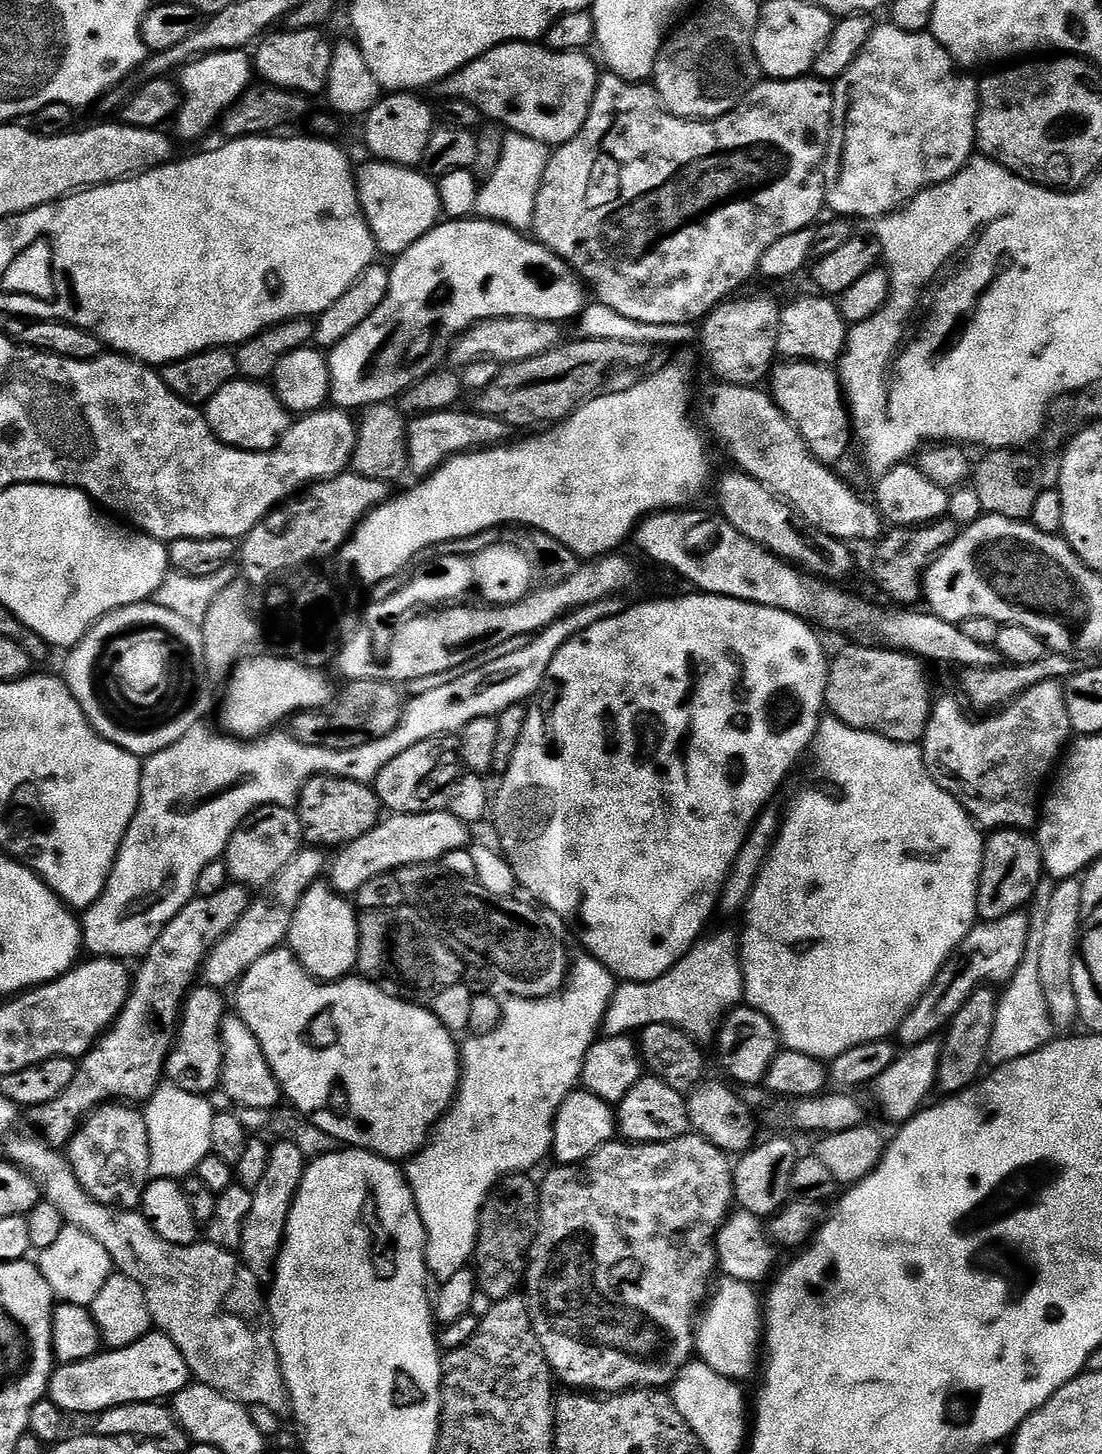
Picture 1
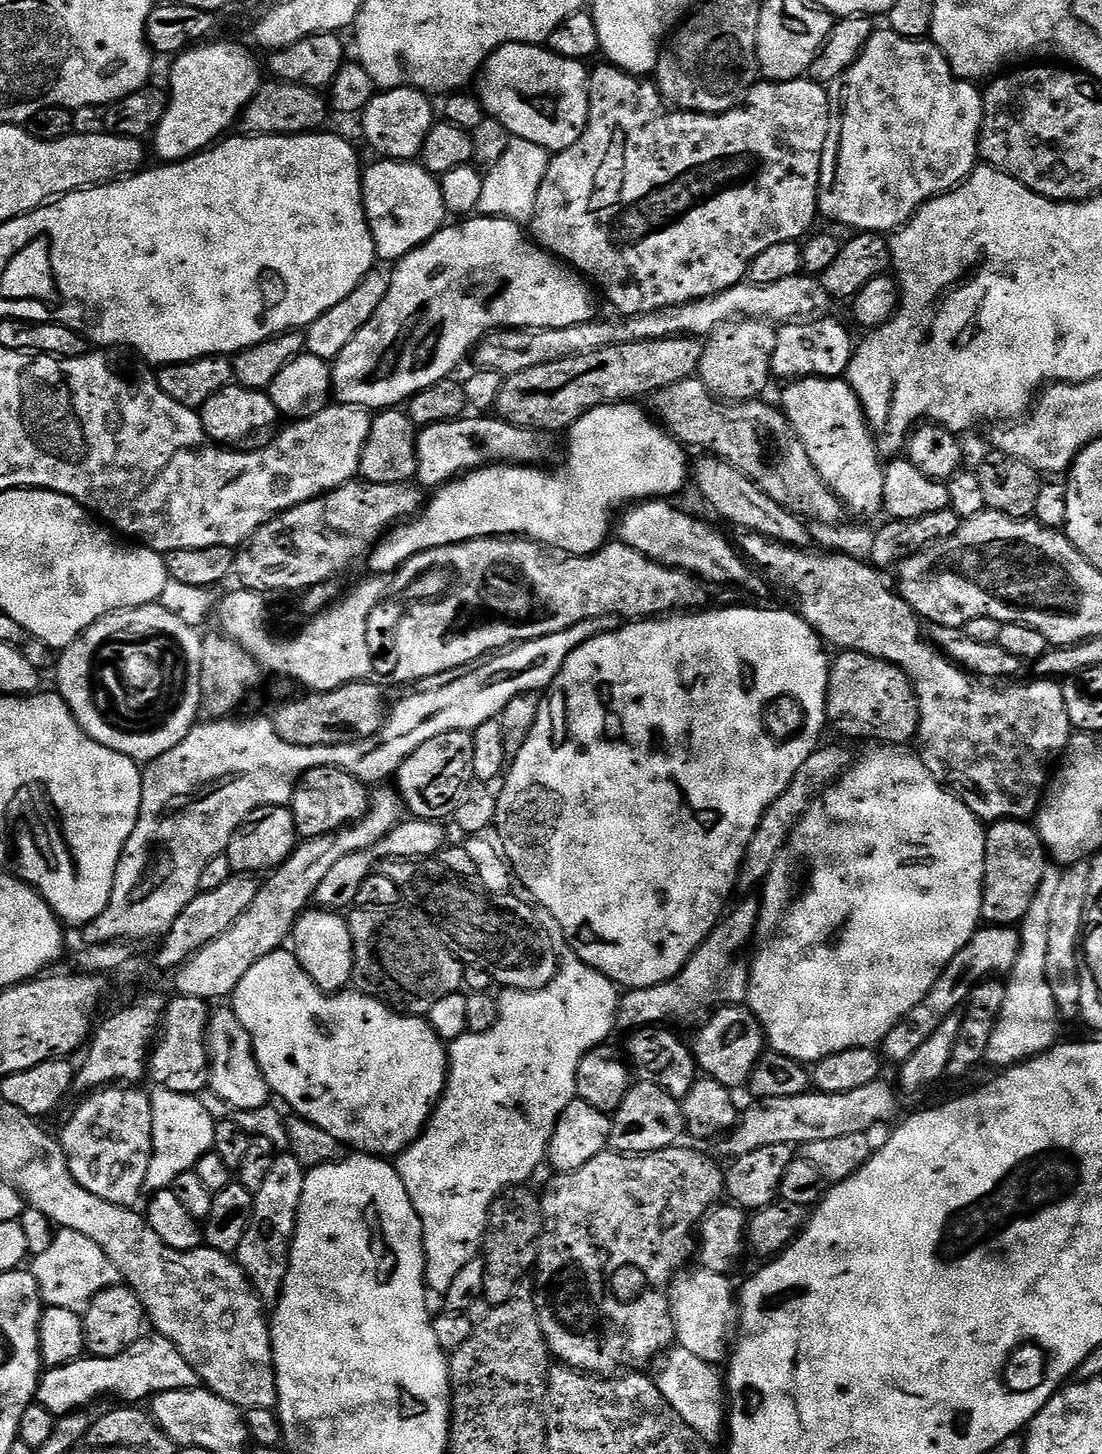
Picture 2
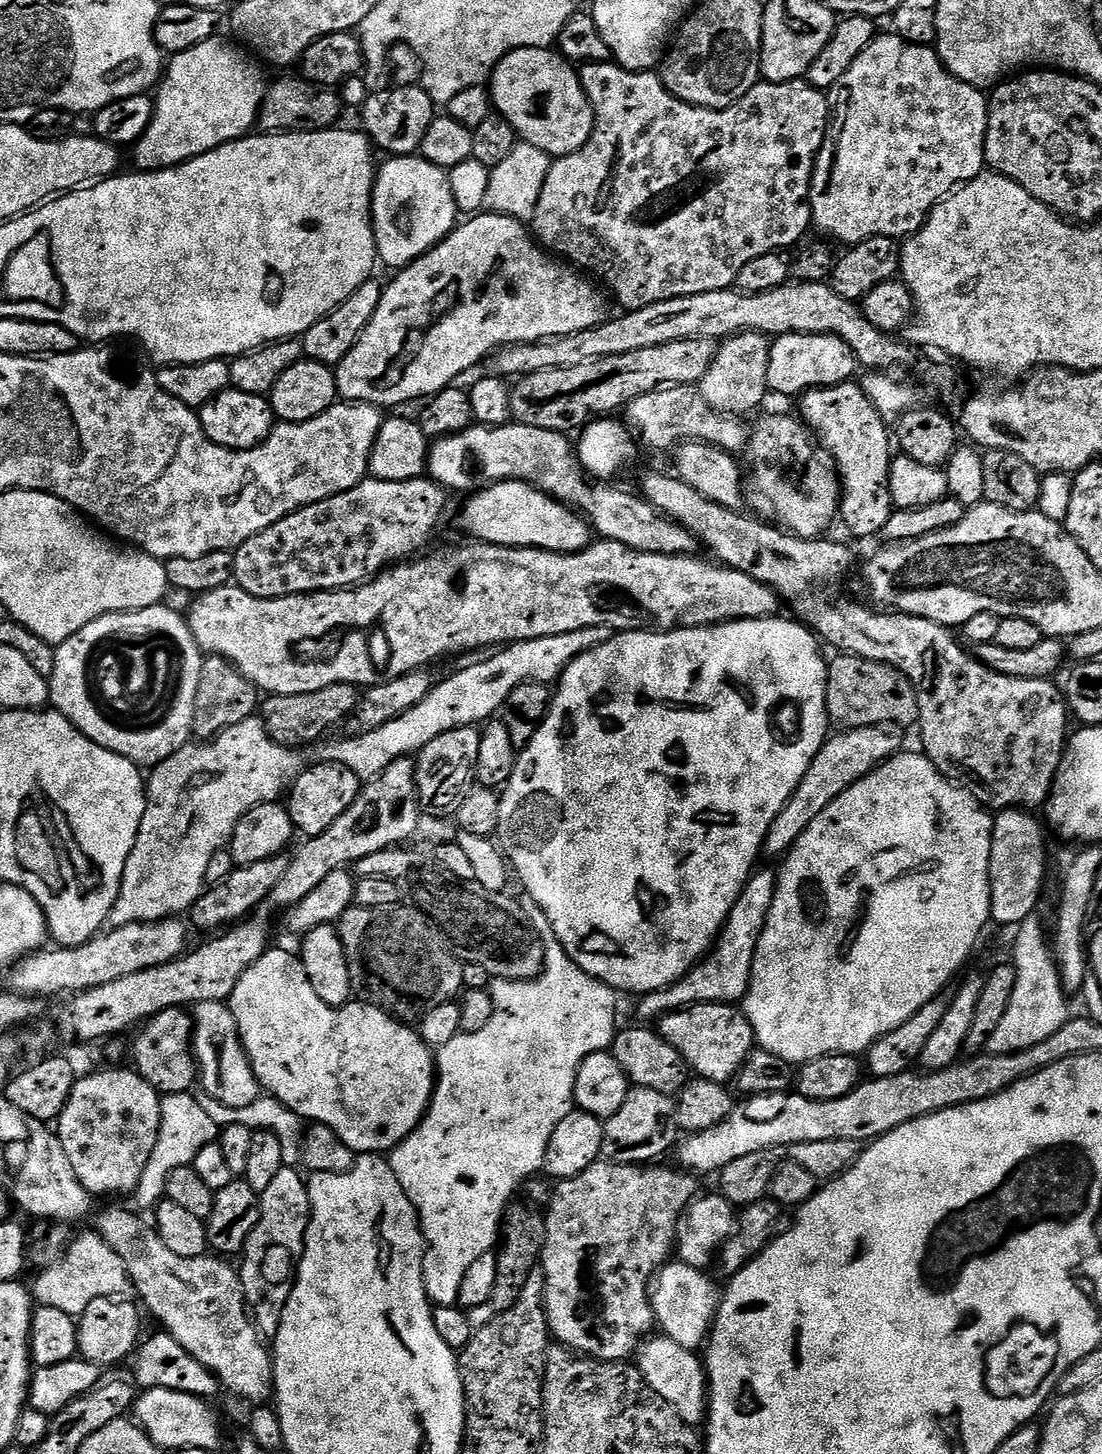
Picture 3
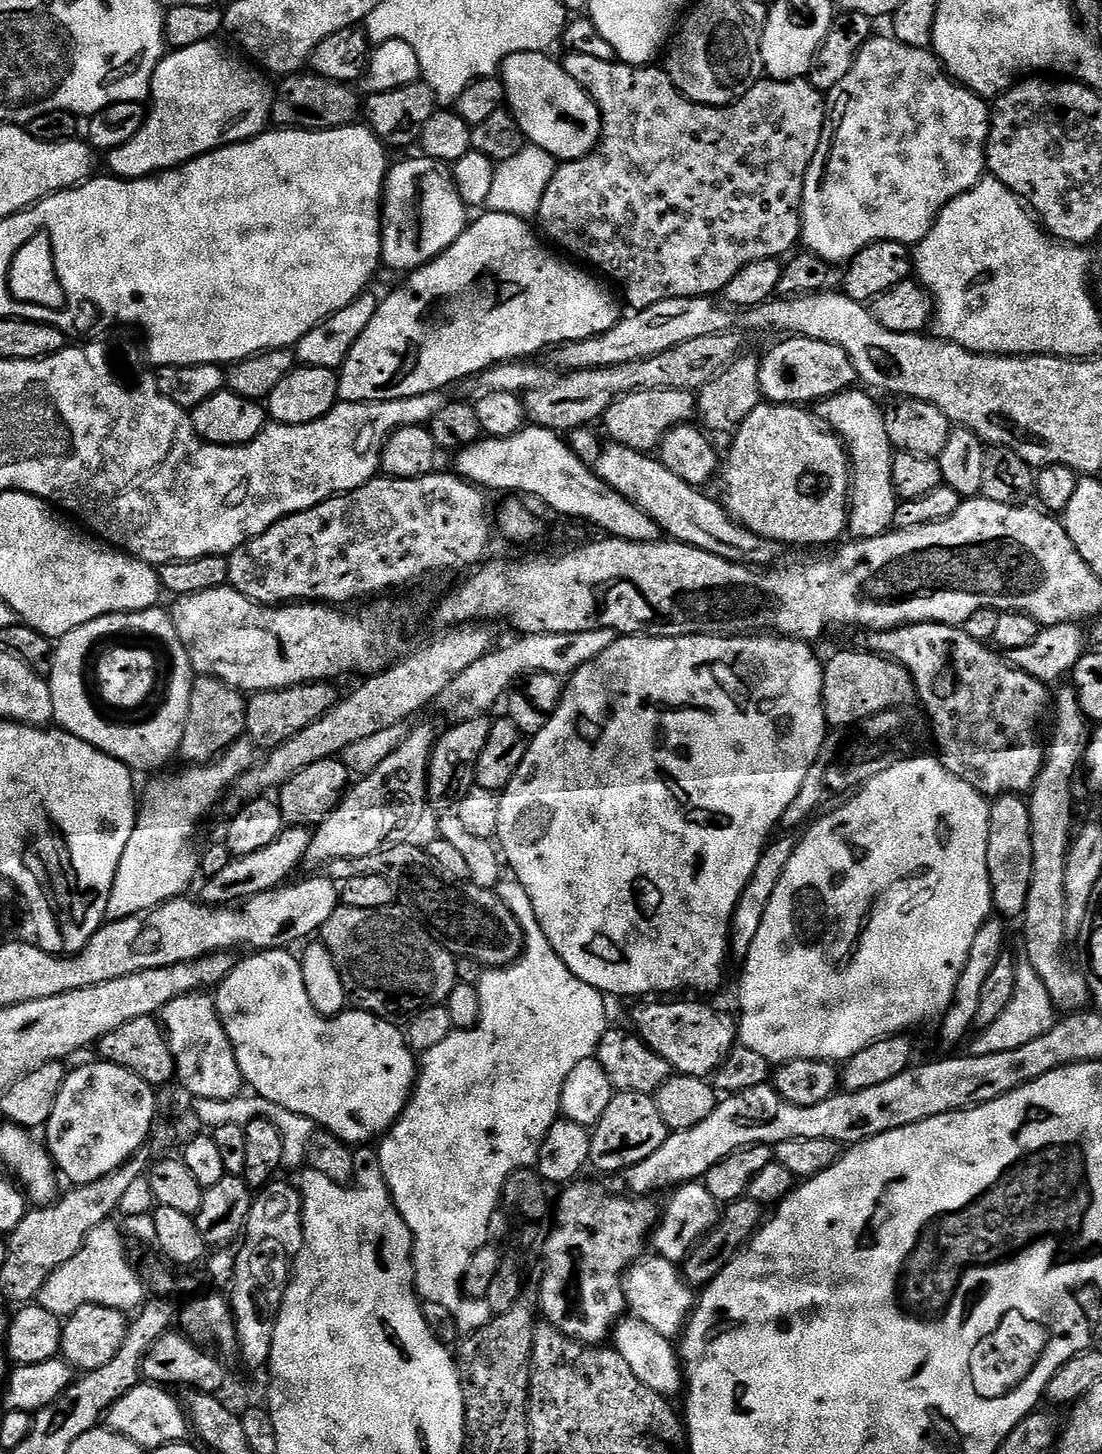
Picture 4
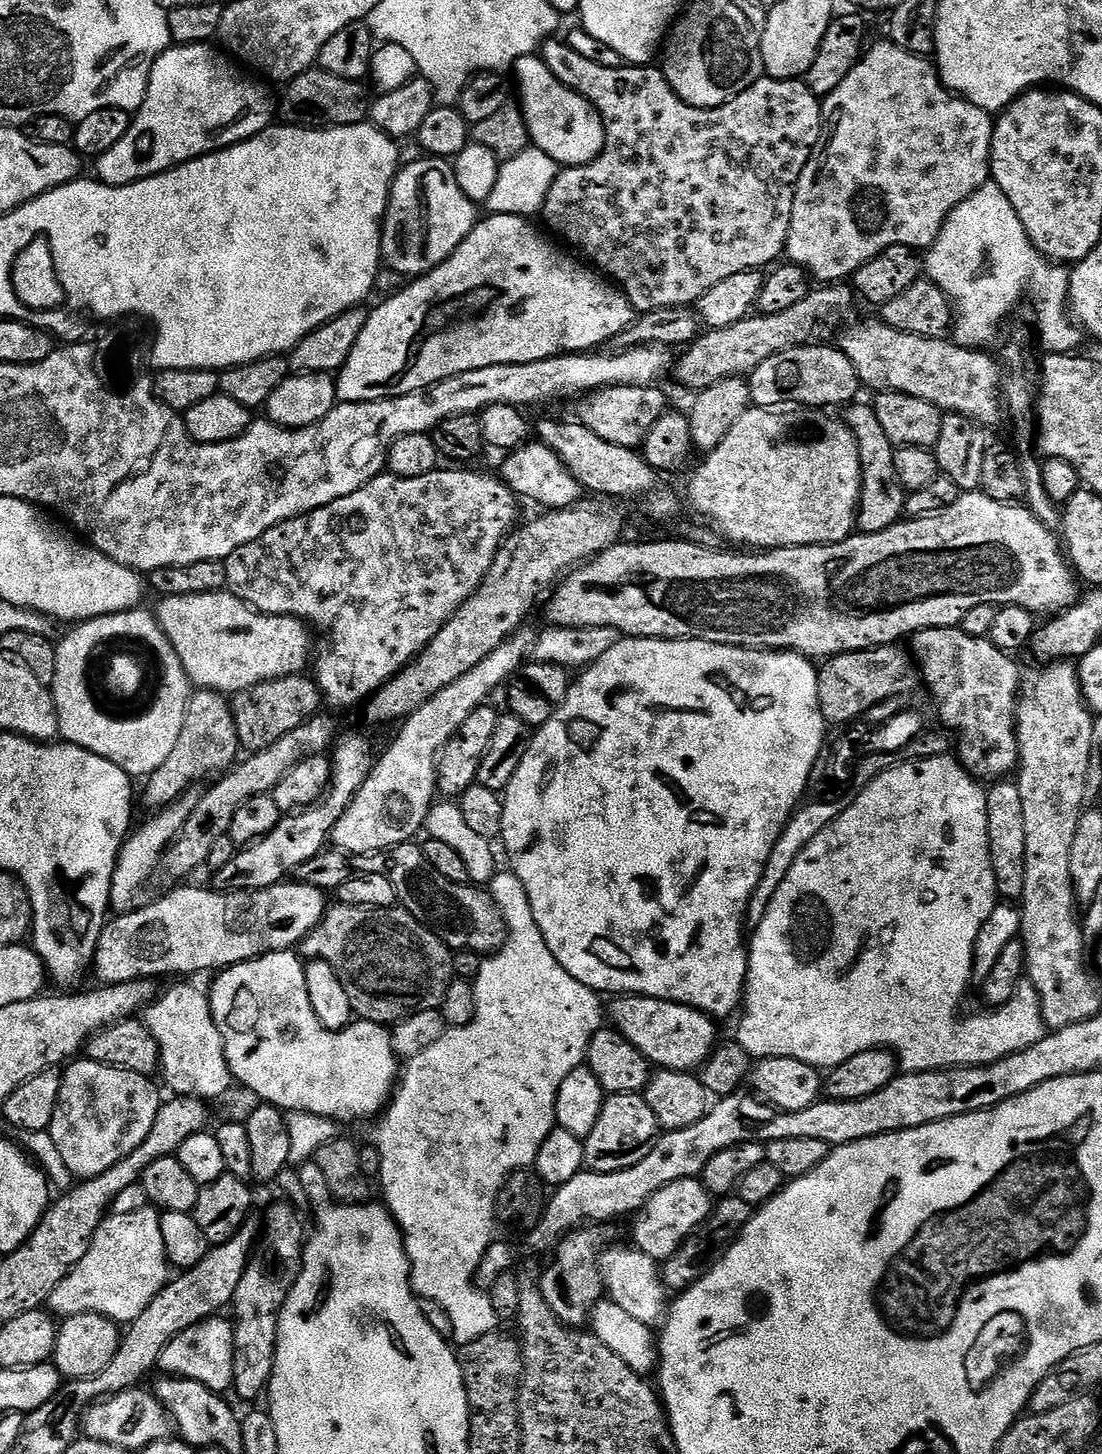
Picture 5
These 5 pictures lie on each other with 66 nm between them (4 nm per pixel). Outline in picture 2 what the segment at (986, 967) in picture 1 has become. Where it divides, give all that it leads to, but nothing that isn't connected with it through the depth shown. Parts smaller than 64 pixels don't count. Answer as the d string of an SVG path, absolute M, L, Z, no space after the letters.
M984 926L977 930L970 938L970 942L966 942L966 946L962 946L962 950L958 950L958 954L950 958L950 962L934 982L926 998L922 998L922 1002L918 1002L918 1006L914 1006L914 1010L910 1010L906 1018L899 1020L894 1030L890 1030L890 1034L886 1034L882 1045L883 1059L887 1063L889 1060L893 1066L905 1064L934 1035L934 1030L938 1030L938 1026L942 1026L942 1022L950 1018L950 1014L963 1009L968 995L981 980L993 974L1011 973L1019 953L1020 932L1015 927Z

